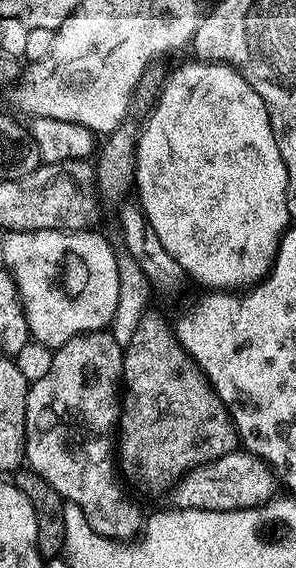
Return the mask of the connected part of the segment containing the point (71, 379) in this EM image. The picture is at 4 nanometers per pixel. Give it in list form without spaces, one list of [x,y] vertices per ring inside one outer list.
[[[107,330],[84,332],[54,349],[53,366],[49,366],[45,378],[30,381],[27,390],[25,460],[30,471],[41,474],[41,478],[45,478],[53,490],[62,494],[66,503],[81,506],[81,514],[85,514],[89,526],[93,526],[97,534],[107,536],[110,540],[131,542],[140,535],[144,525],[143,516],[138,506],[127,497],[123,489],[124,481],[117,471],[117,429],[121,411],[124,351],[125,348]]]

